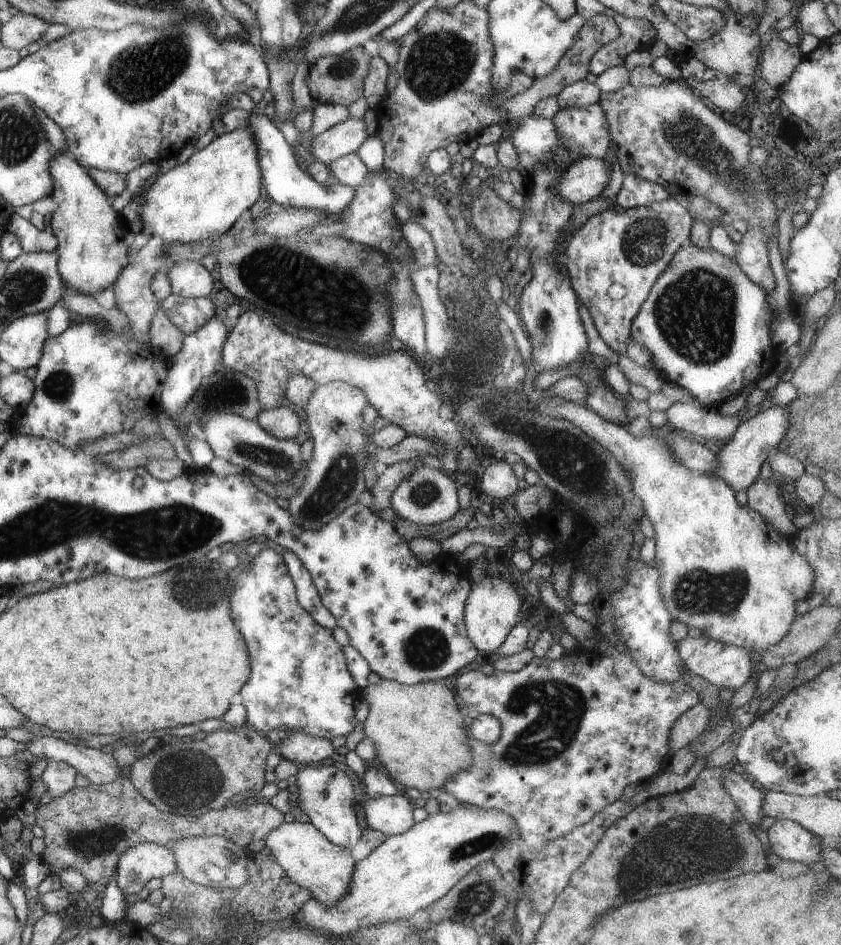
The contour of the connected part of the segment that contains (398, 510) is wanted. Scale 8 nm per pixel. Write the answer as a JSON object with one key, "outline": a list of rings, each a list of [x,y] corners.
{"outline":[[[427,465],[415,466],[411,474],[393,489],[390,496],[389,507],[400,518],[409,520],[413,524],[433,526],[451,518],[459,506],[455,494],[455,484],[447,477],[444,470],[439,471]]]}

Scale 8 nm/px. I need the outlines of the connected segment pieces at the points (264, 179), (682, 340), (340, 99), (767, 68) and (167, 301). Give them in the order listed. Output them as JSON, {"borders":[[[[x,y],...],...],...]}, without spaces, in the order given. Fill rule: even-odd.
{"borders":[[[[251,110],[247,126],[252,130],[256,149],[258,150],[258,165],[261,171],[260,184],[263,184],[268,196],[273,202],[284,208],[313,209],[323,212],[325,215],[339,213],[345,209],[355,194],[354,187],[342,185],[341,183],[319,184],[304,172],[295,160],[291,145],[289,145],[270,114],[262,111]]],[[[691,243],[688,246],[679,247],[673,254],[672,259],[667,263],[667,266],[663,269],[663,272],[655,279],[652,287],[649,289],[645,300],[639,305],[637,314],[633,317],[630,324],[630,339],[634,342],[638,342],[647,348],[651,353],[651,358],[655,363],[655,370],[661,374],[663,381],[671,383],[681,388],[685,388],[693,395],[695,402],[699,406],[705,408],[711,408],[723,402],[727,397],[740,391],[747,385],[757,384],[762,378],[764,373],[762,363],[770,360],[771,350],[771,331],[769,328],[770,316],[772,313],[768,310],[768,296],[769,293],[765,293],[761,290],[760,286],[754,285],[743,271],[739,268],[739,265],[732,261],[730,258],[719,254],[711,248],[699,248]]],[[[354,46],[341,54],[323,55],[308,66],[305,82],[313,102],[333,103],[347,106],[362,96],[364,78],[368,73],[370,56],[363,51],[363,46]]],[[[771,30],[760,52],[759,74],[776,91],[789,80],[801,56],[798,47],[779,39],[777,32]]],[[[171,292],[160,300],[159,305],[181,333],[183,330],[193,332],[217,312],[207,297],[180,297]]]]}

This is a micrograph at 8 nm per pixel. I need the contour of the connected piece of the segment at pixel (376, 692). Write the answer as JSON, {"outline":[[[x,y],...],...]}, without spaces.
{"outline":[[[382,679],[380,684],[363,687],[361,698],[369,705],[367,718],[362,722],[364,736],[373,741],[379,764],[391,780],[403,784],[406,788],[418,791],[441,789],[459,771],[464,771],[472,763],[472,754],[466,739],[466,730],[462,721],[463,711],[455,705],[453,694],[444,684],[433,684],[431,681],[402,685],[397,681]]]}

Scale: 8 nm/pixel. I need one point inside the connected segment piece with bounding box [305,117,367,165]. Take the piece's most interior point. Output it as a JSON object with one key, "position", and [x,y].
{"position":[345,137]}

